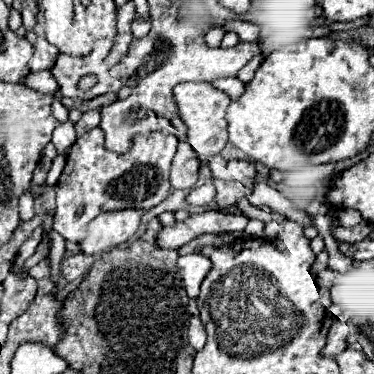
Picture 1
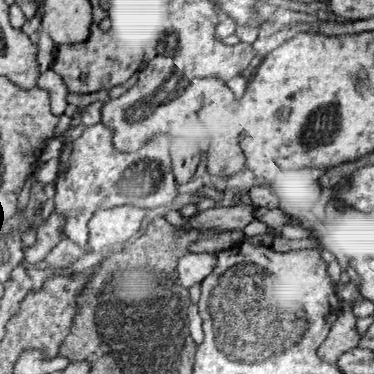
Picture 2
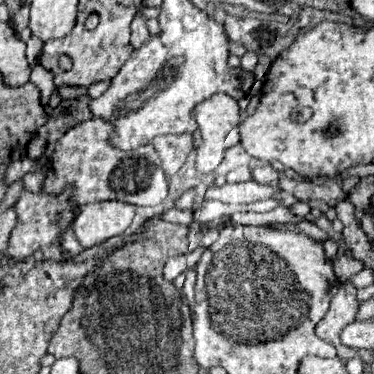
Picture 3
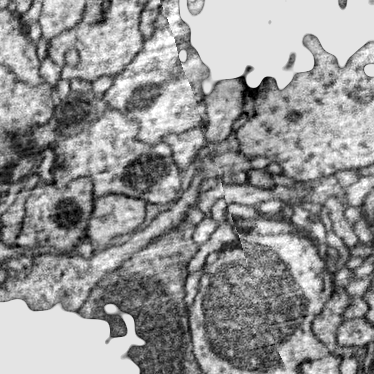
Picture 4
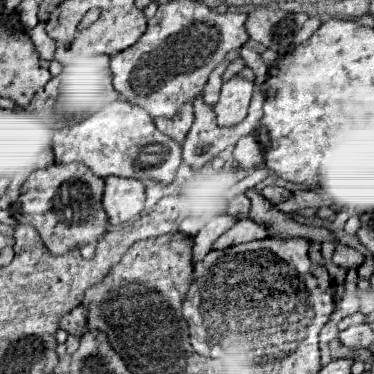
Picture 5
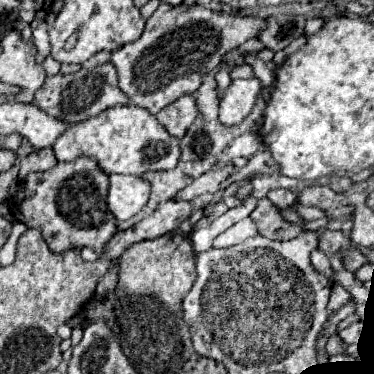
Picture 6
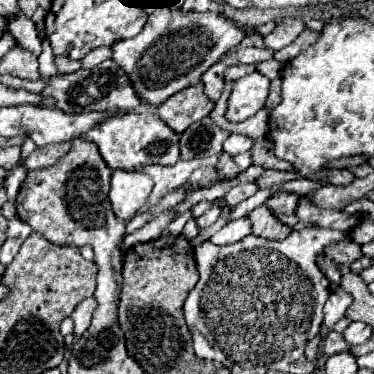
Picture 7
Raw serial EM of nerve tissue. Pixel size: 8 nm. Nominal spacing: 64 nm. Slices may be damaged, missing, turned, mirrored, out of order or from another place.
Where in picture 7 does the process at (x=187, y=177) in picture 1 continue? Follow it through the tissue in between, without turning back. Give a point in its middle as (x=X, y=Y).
(x=192, y=105)

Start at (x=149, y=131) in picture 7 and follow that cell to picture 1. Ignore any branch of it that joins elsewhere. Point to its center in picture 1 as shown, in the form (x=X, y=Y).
(x=95, y=180)

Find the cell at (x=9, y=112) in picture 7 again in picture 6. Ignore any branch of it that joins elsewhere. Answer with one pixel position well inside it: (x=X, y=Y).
(x=28, y=120)

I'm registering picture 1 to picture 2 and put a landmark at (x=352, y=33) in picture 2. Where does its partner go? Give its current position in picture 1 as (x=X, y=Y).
(x=350, y=33)

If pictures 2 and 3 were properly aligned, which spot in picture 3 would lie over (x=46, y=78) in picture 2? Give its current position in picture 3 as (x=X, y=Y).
(x=32, y=77)

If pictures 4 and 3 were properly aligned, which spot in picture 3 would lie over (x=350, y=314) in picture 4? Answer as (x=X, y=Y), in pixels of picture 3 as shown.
(x=358, y=312)

